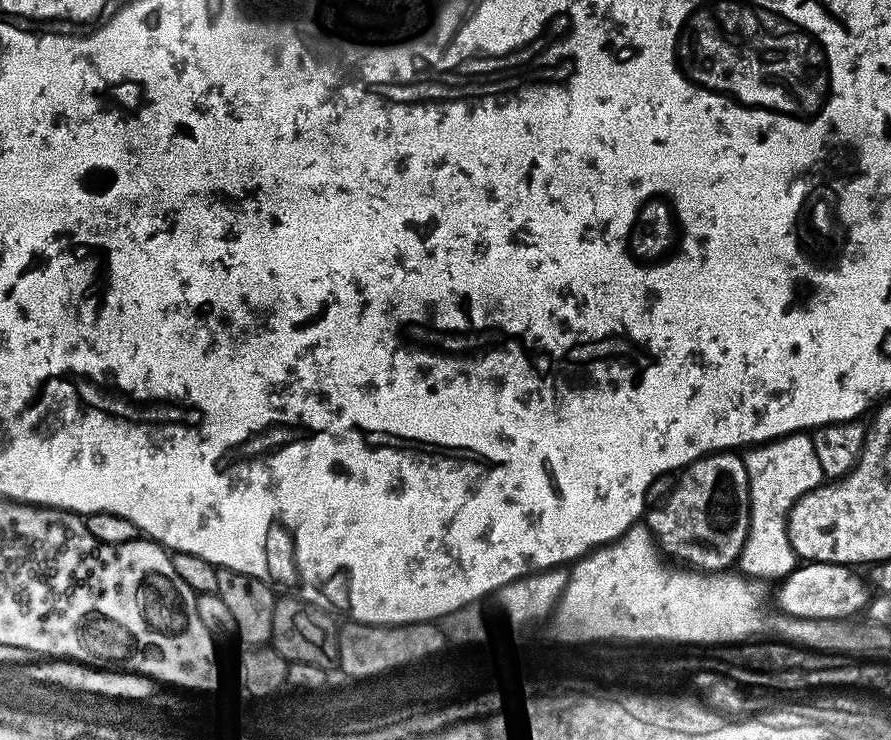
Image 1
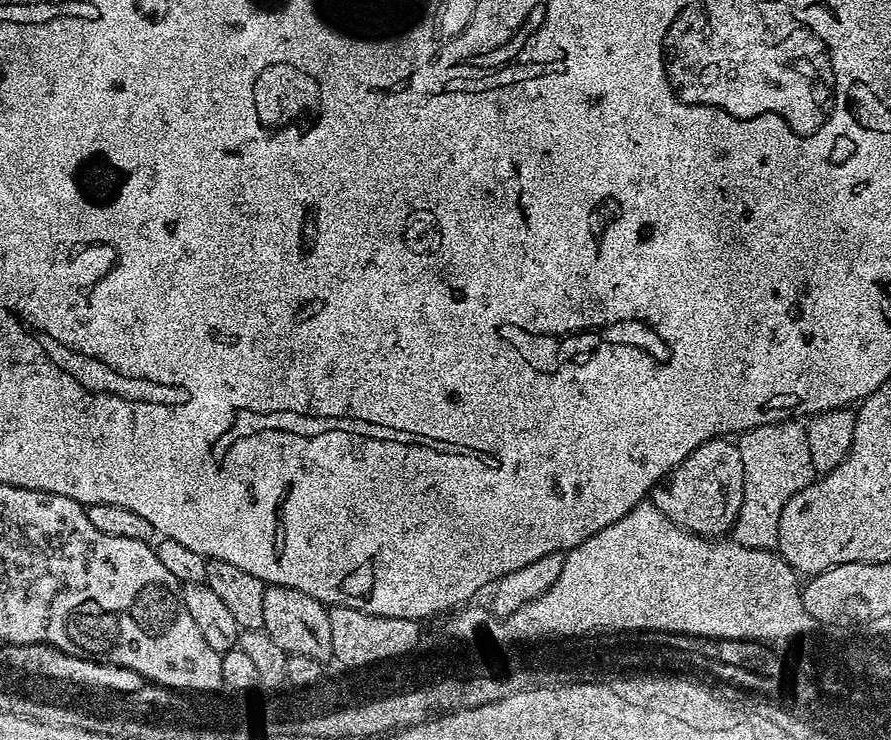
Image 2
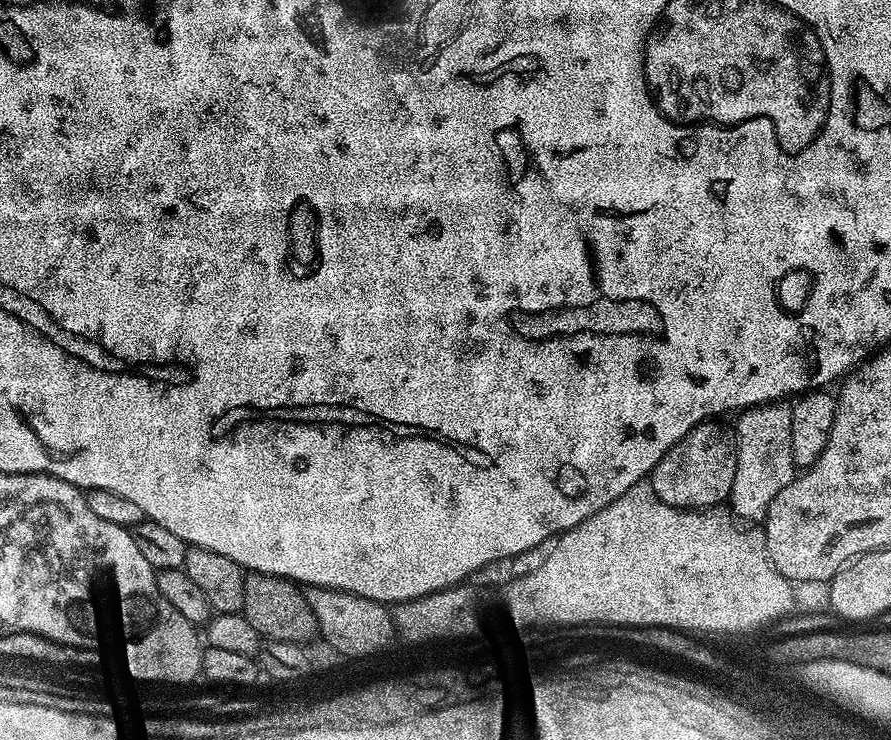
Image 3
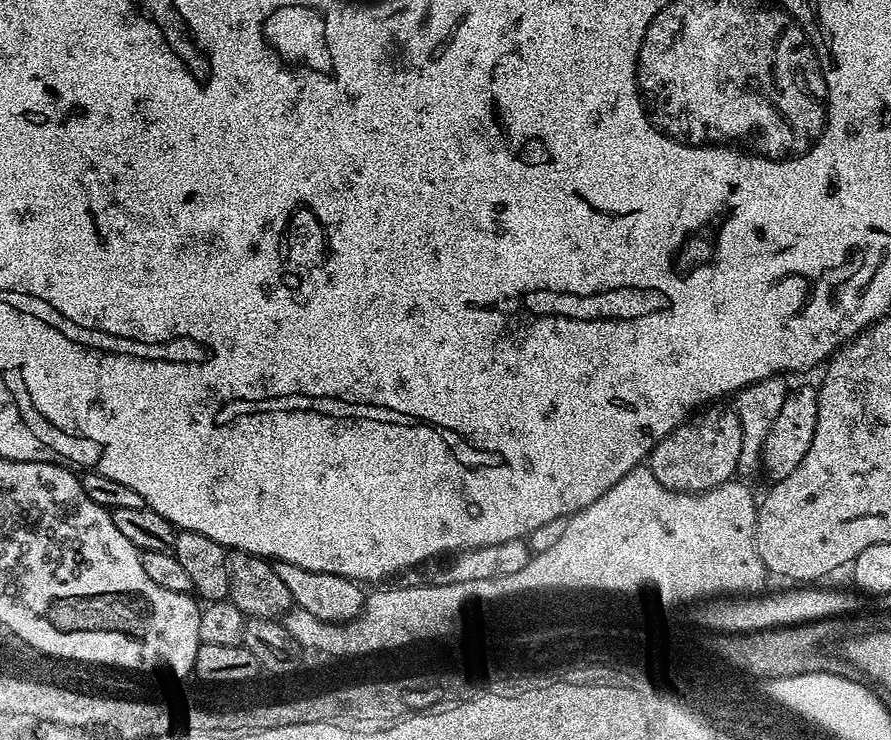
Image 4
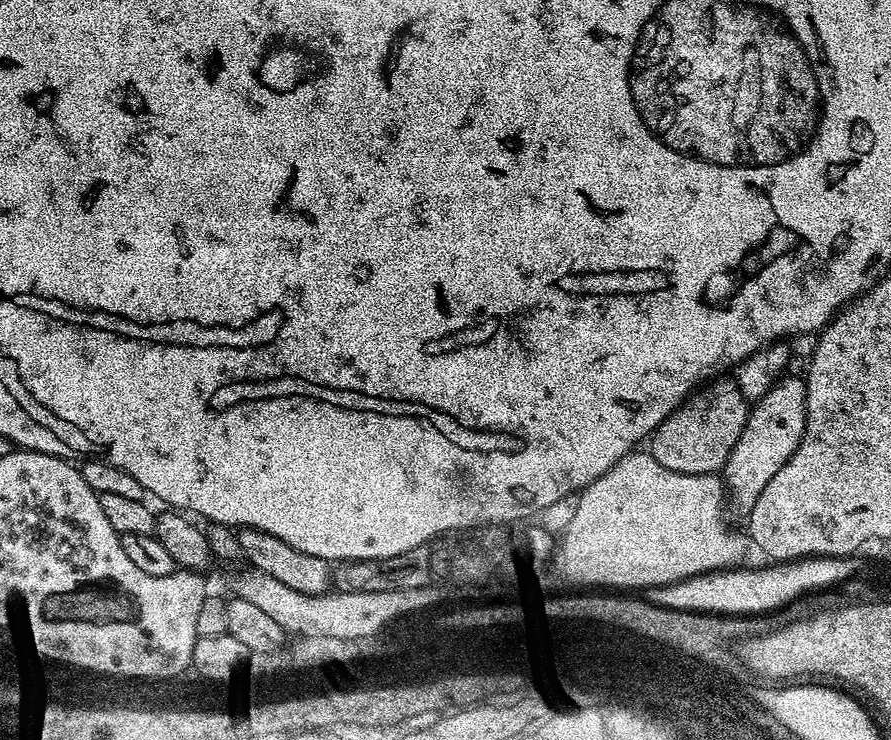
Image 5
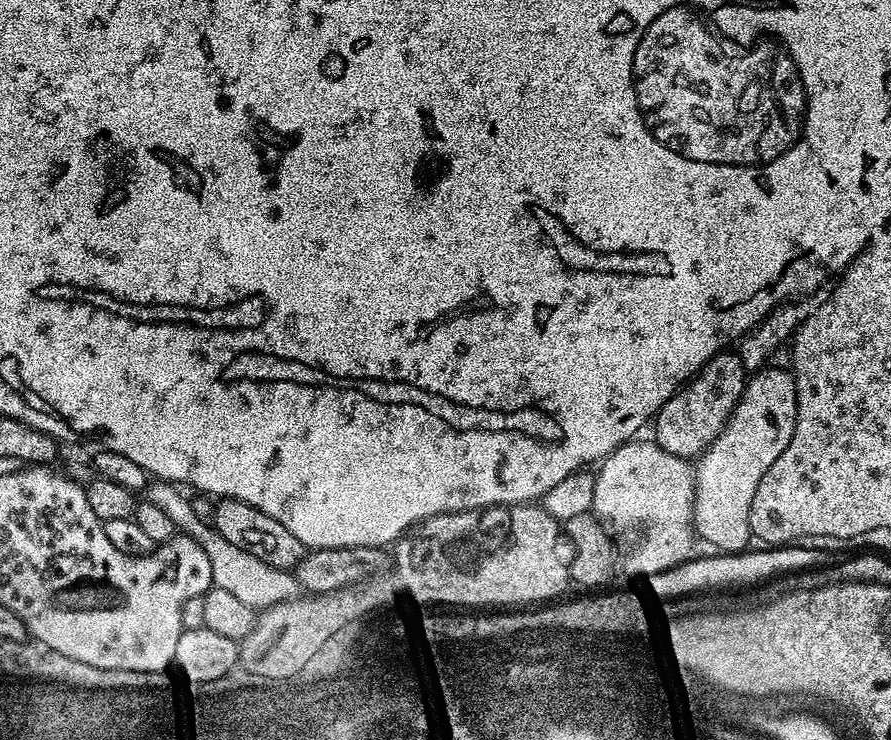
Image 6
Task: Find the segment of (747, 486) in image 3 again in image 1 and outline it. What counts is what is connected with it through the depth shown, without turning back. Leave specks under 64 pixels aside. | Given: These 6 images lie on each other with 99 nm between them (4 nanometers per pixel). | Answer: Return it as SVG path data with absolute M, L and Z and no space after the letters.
M803 433L771 440L768 444L755 445L743 453L742 459L748 475L748 516L751 526L748 527L748 538L744 543L744 549L740 551L738 568L741 573L749 577L759 578L764 582L769 582L768 580L779 582L798 567L798 557L788 533L788 515L806 493L814 491L825 483L822 462L818 462L818 450L814 450L813 437Z

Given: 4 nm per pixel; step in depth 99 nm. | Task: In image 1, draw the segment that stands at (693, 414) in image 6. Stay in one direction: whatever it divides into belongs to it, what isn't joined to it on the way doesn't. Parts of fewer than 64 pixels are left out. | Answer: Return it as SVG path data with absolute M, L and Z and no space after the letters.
M735 451L712 452L689 464L679 473L680 481L657 512L649 511L646 523L652 529L661 549L669 557L677 556L681 565L702 572L723 572L739 561L740 551L751 526L748 516L748 475L743 459Z

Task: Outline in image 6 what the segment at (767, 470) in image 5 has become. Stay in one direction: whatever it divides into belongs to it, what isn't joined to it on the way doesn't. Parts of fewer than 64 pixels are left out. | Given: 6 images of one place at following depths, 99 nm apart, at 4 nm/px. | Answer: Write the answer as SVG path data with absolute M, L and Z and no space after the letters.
M765 367L763 370L751 373L747 377L744 385L744 393L739 402L734 406L731 418L724 423L724 429L714 438L714 442L707 448L705 452L700 453L694 464L696 474L696 501L692 507L692 523L695 531L708 544L713 544L713 549L719 550L721 553L742 552L749 547L752 539L752 531L750 530L750 502L754 502L754 490L758 490L758 482L762 482L762 474L766 474L766 470L770 470L770 466L774 466L774 461L778 458L778 454L782 454L782 450L786 450L786 446L790 446L790 438L794 434L794 426L796 425L796 378L792 375L787 367L772 368Z

